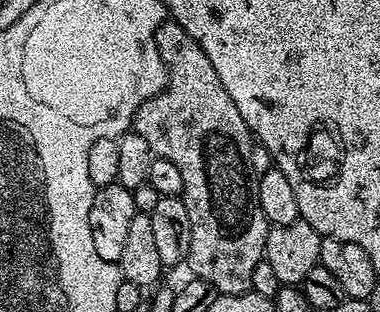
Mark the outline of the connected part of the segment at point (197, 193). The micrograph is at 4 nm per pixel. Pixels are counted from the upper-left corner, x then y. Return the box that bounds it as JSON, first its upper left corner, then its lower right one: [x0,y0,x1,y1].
[133,22,272,294]

